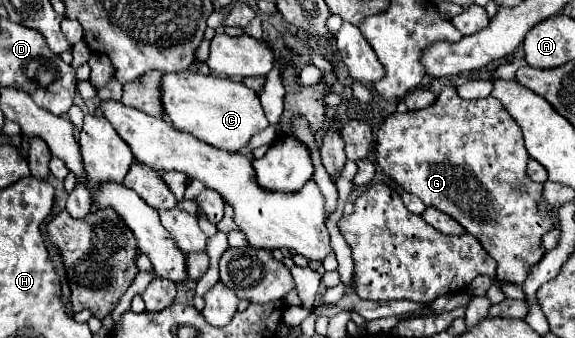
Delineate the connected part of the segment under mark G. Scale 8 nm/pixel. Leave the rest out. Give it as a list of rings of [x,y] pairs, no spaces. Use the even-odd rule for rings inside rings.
[[[446,85],[436,103],[420,111],[392,113],[378,131],[378,165],[406,191],[422,199],[426,207],[436,207],[456,219],[480,245],[496,259],[496,279],[522,285],[530,275],[530,269],[542,261],[546,249],[542,235],[556,227],[556,211],[550,209],[542,197],[542,183],[532,181],[526,175],[528,151],[520,127],[504,105],[494,99],[462,99],[454,85]]]

